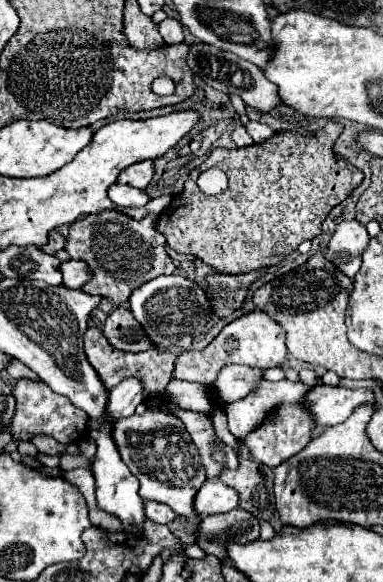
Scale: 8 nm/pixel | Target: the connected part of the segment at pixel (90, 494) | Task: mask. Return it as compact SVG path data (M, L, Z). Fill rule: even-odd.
M89 468L69 470L69 472L63 472L63 476L65 476L71 484L75 484L75 486L81 490L81 494L85 496L87 502L95 500L95 492L93 492L93 476L91 476Z

